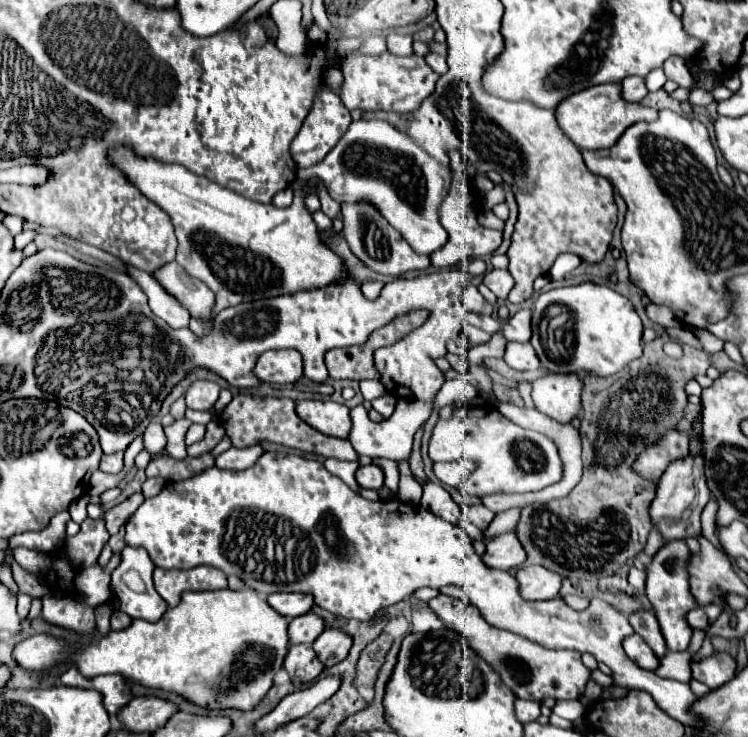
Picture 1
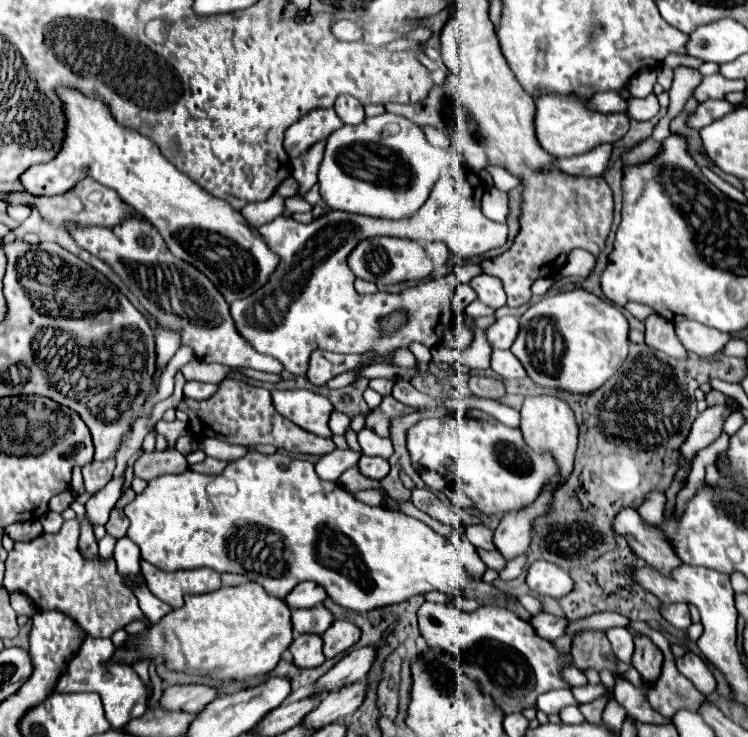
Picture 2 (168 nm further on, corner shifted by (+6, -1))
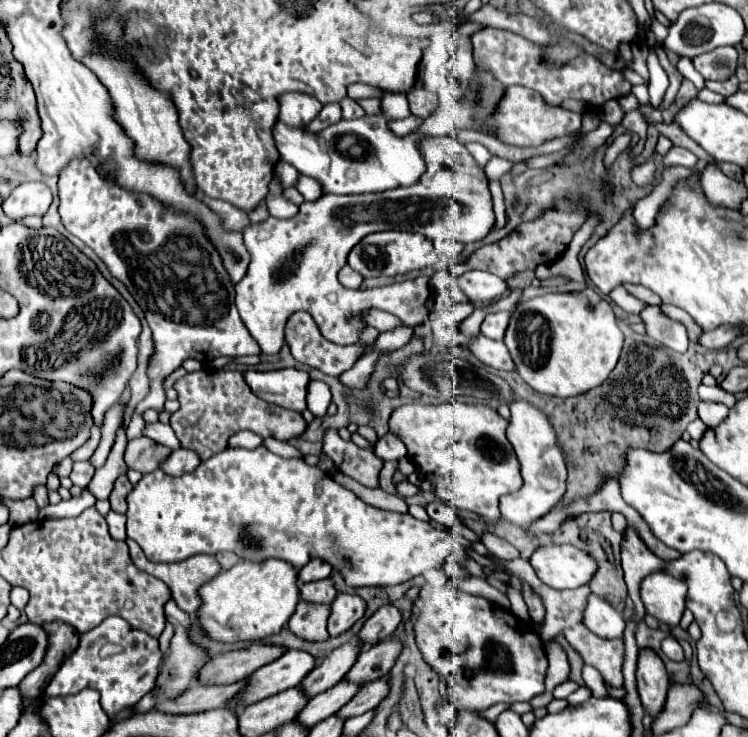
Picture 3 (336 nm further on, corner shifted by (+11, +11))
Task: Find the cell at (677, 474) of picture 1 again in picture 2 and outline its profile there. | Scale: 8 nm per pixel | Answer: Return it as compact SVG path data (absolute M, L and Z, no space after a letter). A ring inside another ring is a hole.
M713 406L713 408L707 408L705 412L701 412L697 416L689 436L685 438L685 444L681 444L679 468L681 468L681 462L689 462L691 464L699 450L707 448L709 444L713 444L719 438L719 434L723 432L723 422L725 422L725 418L729 414L731 414L729 408Z

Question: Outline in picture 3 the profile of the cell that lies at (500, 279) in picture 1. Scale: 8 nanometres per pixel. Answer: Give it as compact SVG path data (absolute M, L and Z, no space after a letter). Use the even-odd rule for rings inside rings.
M466 272L458 278L458 286L470 302L492 302L510 288L504 280L488 272Z

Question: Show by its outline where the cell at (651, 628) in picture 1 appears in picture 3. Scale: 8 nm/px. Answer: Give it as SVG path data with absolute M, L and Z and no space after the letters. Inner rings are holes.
M640 650L638 654L638 694L644 710L652 716L652 720L662 712L664 700L670 688L668 672L662 660L652 650Z

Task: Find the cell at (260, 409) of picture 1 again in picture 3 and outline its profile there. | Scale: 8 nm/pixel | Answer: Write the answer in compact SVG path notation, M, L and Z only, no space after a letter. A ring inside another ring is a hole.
M200 370L186 374L178 380L180 410L172 414L172 430L176 432L180 446L194 450L200 460L208 460L216 452L228 446L228 438L240 430L252 430L262 438L276 438L288 442L306 430L306 422L300 412L284 410L260 400L244 382L242 372L230 370Z

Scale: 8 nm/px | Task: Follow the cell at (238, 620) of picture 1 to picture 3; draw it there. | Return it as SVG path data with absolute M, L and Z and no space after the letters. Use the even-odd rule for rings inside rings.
M240 560L230 570L220 572L214 580L200 588L200 624L210 638L222 642L262 640L290 620L300 600L298 570L286 560L264 560L260 564Z

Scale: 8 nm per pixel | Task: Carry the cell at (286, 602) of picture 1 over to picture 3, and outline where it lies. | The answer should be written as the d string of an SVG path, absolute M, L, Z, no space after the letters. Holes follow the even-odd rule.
M310 560L302 570L300 570L300 582L310 582L310 580L324 580L332 572L330 564L324 564L324 560Z

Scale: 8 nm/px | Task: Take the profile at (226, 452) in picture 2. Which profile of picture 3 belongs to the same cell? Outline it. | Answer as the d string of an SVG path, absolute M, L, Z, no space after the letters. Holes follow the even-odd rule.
M244 430L244 432L238 432L236 436L232 436L228 444L230 444L232 448L240 446L240 448L248 448L248 450L252 450L252 448L258 448L258 446L262 446L262 444L264 444L264 438L256 436L254 432L248 432L248 430Z

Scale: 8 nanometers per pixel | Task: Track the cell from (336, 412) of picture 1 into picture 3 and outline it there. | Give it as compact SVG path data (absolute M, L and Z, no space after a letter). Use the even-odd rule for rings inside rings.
M282 368L272 372L244 372L246 384L260 396L262 400L302 412L306 408L306 388L308 388L308 372L298 368Z

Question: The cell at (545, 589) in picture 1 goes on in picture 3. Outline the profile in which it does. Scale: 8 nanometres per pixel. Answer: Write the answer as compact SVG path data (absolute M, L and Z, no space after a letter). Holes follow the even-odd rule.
M572 544L538 546L530 556L530 564L538 578L556 590L588 584L598 568L596 560L588 552Z

